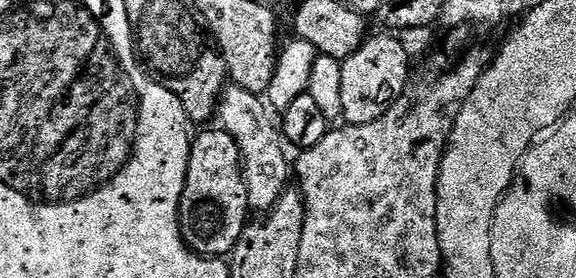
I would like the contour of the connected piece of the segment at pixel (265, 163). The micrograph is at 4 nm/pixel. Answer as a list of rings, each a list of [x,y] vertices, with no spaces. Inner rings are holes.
[[[235,87],[225,88],[222,108],[218,113],[219,124],[242,146],[242,168],[248,192],[248,203],[253,210],[267,211],[280,201],[290,185],[290,157],[284,154],[285,142],[281,130],[272,122],[269,106],[257,94]]]

